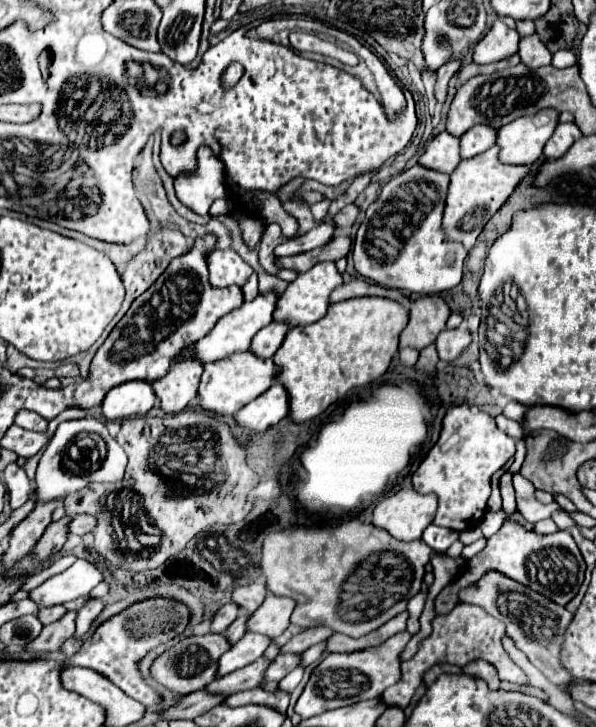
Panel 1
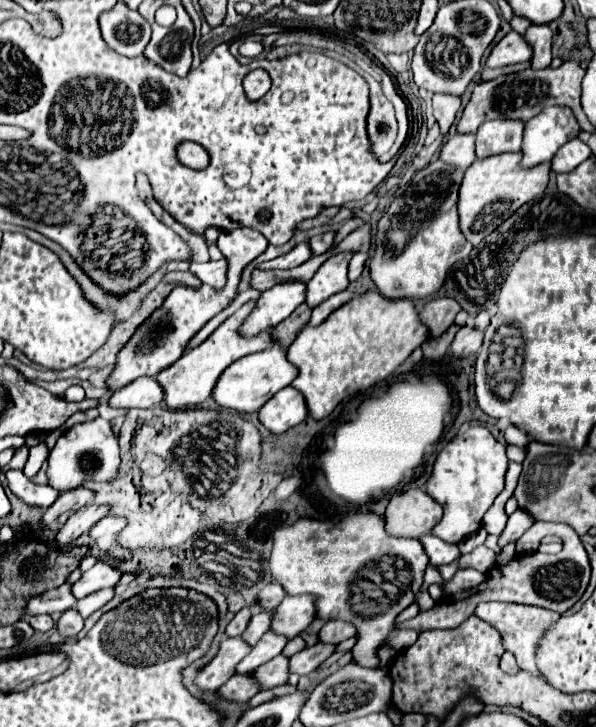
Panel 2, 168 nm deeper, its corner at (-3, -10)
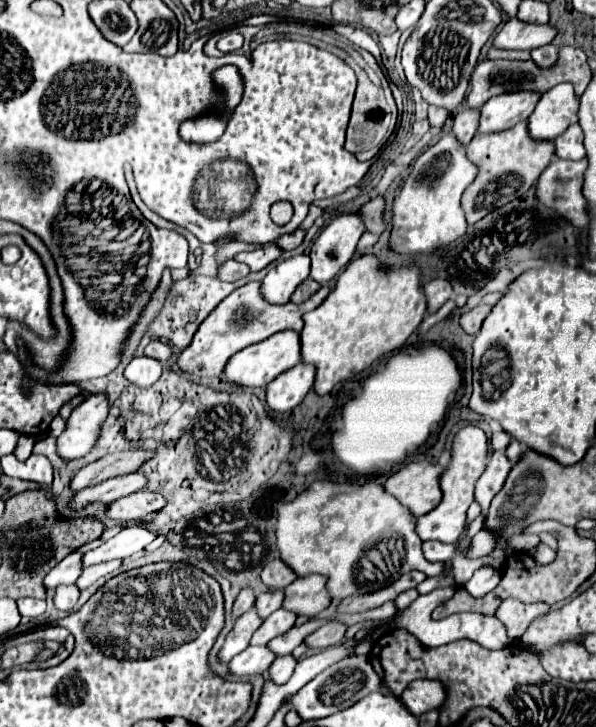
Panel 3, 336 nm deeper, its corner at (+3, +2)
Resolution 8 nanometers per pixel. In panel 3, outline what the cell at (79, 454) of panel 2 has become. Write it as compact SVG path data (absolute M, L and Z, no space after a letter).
M105 392L87 394L85 400L71 412L67 430L59 436L57 452L65 460L87 454L101 430L101 424L109 412L109 398Z

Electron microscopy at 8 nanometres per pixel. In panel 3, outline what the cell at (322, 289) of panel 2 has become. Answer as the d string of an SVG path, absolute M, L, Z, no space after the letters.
M349 212L333 218L315 238L311 246L311 276L325 284L349 264L355 246L365 232L359 212Z

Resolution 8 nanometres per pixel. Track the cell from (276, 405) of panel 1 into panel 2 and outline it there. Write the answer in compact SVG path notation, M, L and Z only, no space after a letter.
M291 386L279 390L259 410L259 422L271 434L283 434L285 430L297 426L305 416L307 416L307 404L303 400L303 394Z

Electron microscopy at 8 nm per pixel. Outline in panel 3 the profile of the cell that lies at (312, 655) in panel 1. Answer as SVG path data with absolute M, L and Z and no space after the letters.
M485 566L485 568L479 568L473 574L473 578L463 584L463 588L467 588L471 592L471 596L481 598L481 596L489 594L491 590L495 590L499 580L501 580L501 574L497 570L493 570L493 568L489 568L489 566Z

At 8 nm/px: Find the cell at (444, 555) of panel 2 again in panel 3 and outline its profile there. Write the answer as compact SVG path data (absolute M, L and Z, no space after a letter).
M437 540L423 542L423 554L429 562L445 562L447 558L459 556L459 554L455 554L455 544L441 544Z

